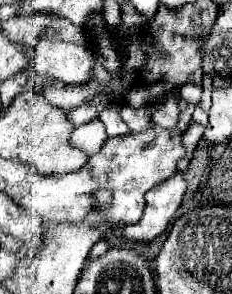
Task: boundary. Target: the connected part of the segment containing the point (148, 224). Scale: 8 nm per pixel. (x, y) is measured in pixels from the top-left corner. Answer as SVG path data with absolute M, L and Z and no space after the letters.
M177 172L167 182L151 188L145 194L147 204L145 204L141 220L135 224L123 226L121 236L125 240L139 242L139 244L149 244L151 240L161 236L167 230L175 210L179 208L185 190L187 190L187 184L185 184L181 172Z

